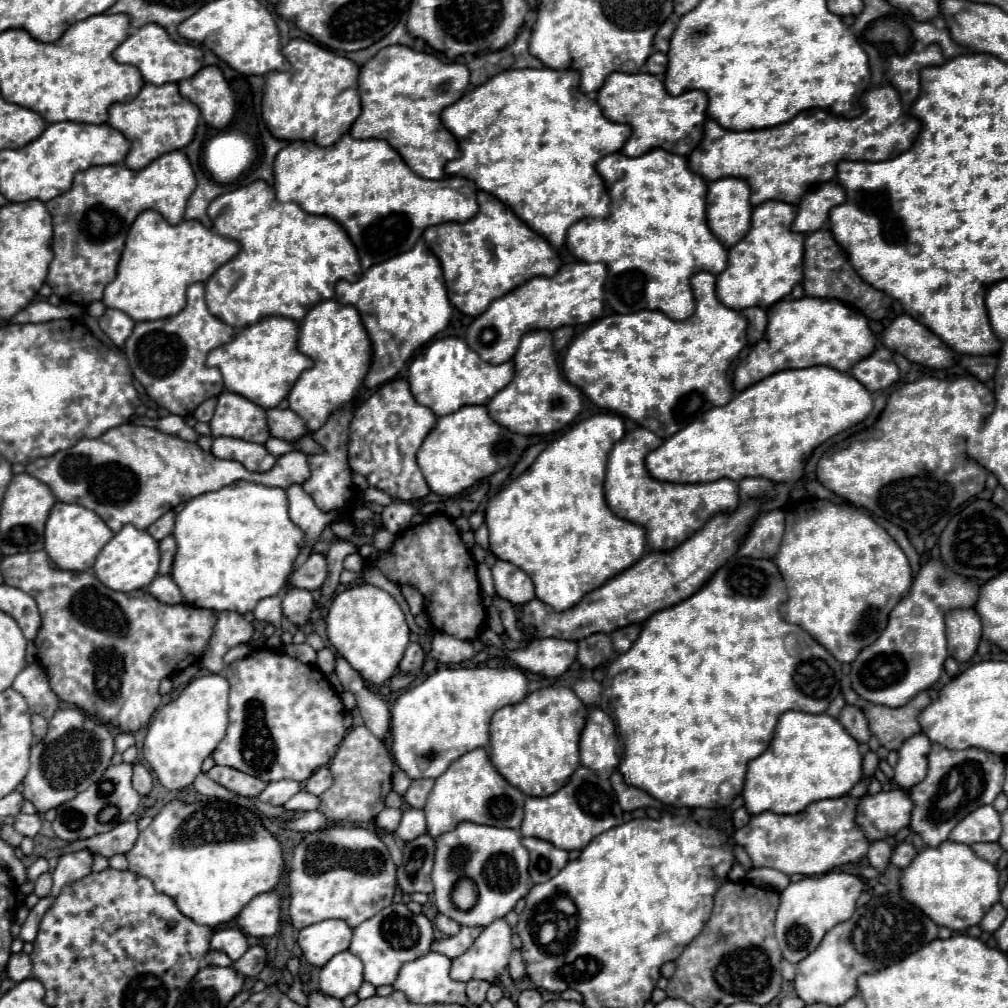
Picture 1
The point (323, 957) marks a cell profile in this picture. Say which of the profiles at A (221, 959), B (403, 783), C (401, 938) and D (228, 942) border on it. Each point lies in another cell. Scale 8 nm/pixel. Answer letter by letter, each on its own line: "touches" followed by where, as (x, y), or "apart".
A: apart
B: apart
C: touches (350, 940)
D: apart

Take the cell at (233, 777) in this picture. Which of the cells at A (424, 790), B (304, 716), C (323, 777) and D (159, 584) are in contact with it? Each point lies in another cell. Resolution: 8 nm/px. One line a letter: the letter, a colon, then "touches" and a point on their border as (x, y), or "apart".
A: apart
B: touches (243, 772)
C: apart
D: apart

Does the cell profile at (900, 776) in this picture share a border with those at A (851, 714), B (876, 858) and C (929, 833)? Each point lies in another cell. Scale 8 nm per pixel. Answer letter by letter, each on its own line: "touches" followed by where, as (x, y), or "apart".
A: apart
B: apart
C: touches (926, 768)

